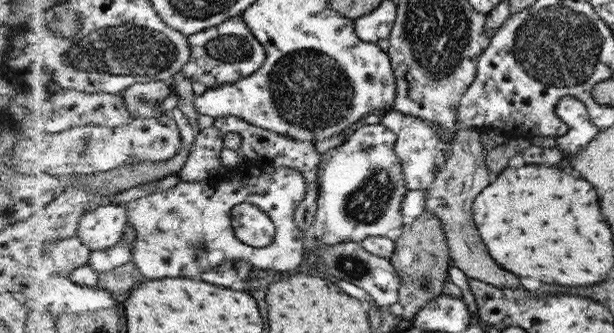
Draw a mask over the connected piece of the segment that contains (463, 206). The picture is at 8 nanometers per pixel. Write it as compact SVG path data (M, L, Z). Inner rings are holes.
M467 125L467 128L458 127L455 130L455 137L448 146L448 156L444 166L435 175L436 178L427 189L426 210L436 216L446 234L448 252L451 264L457 266L468 278L475 278L481 282L487 282L491 286L501 288L524 288L519 276L503 270L493 262L489 252L485 250L485 244L481 242L477 228L473 224L471 204L481 194L483 188L489 186L489 170L485 162L486 150L481 144L480 131L475 127Z

